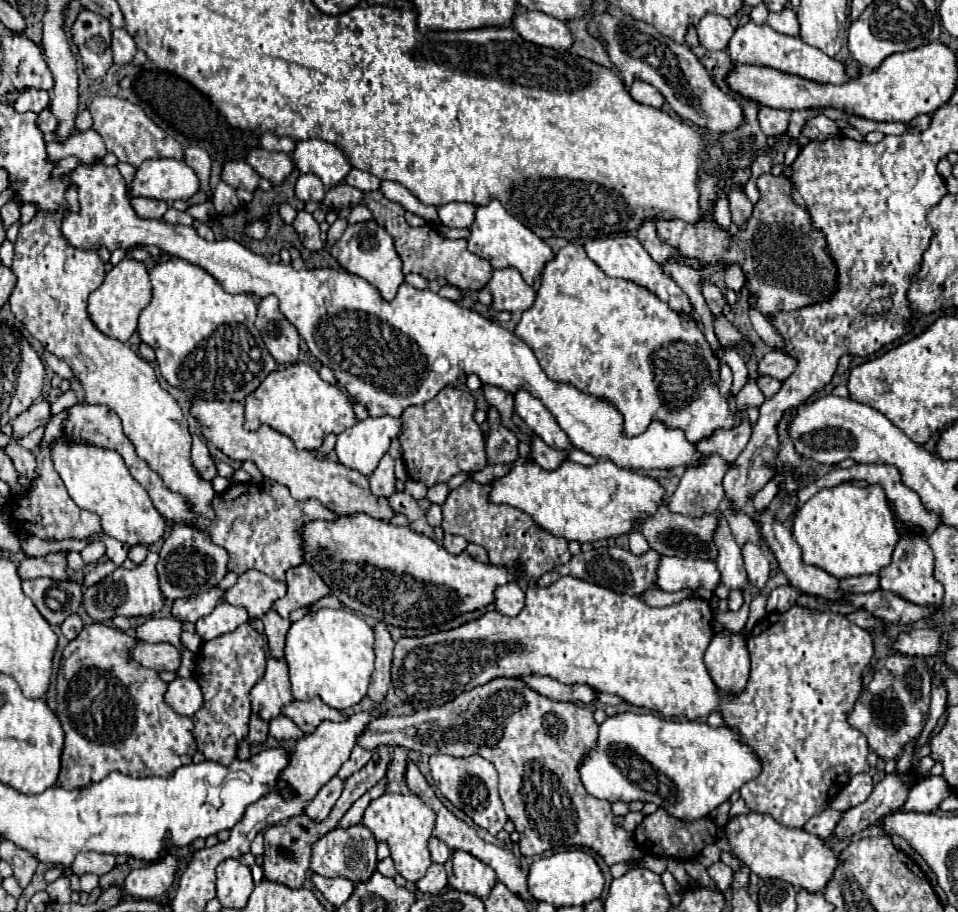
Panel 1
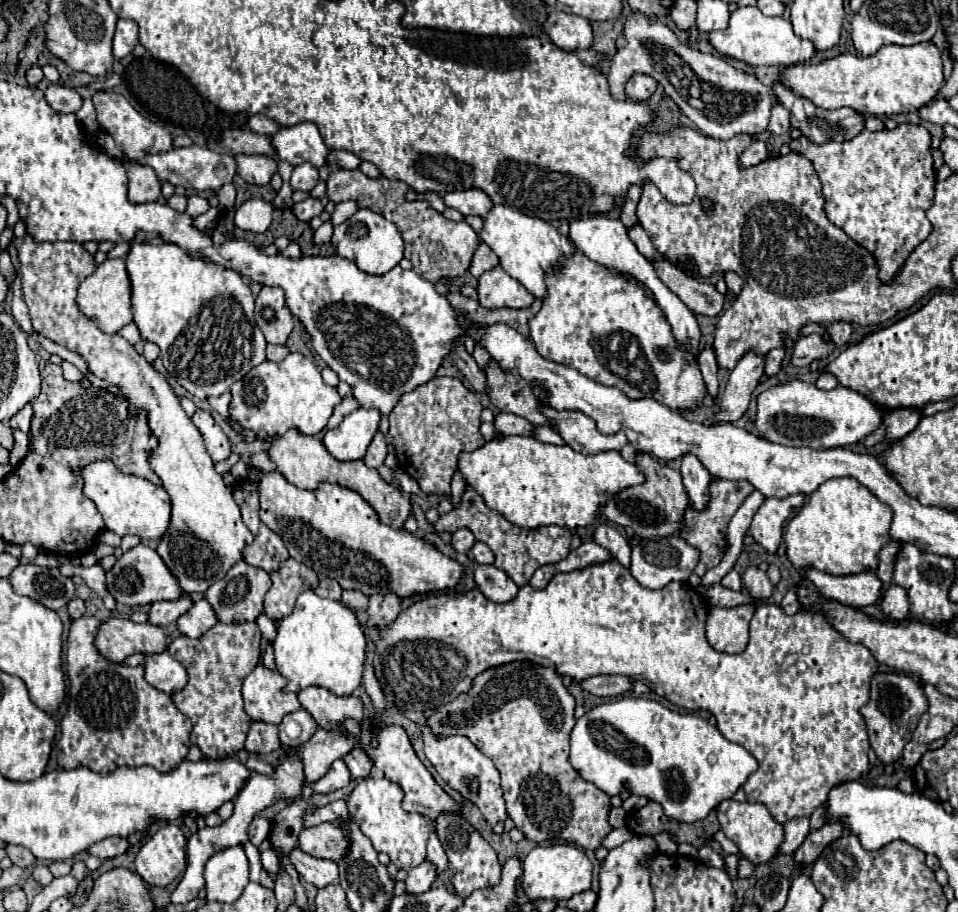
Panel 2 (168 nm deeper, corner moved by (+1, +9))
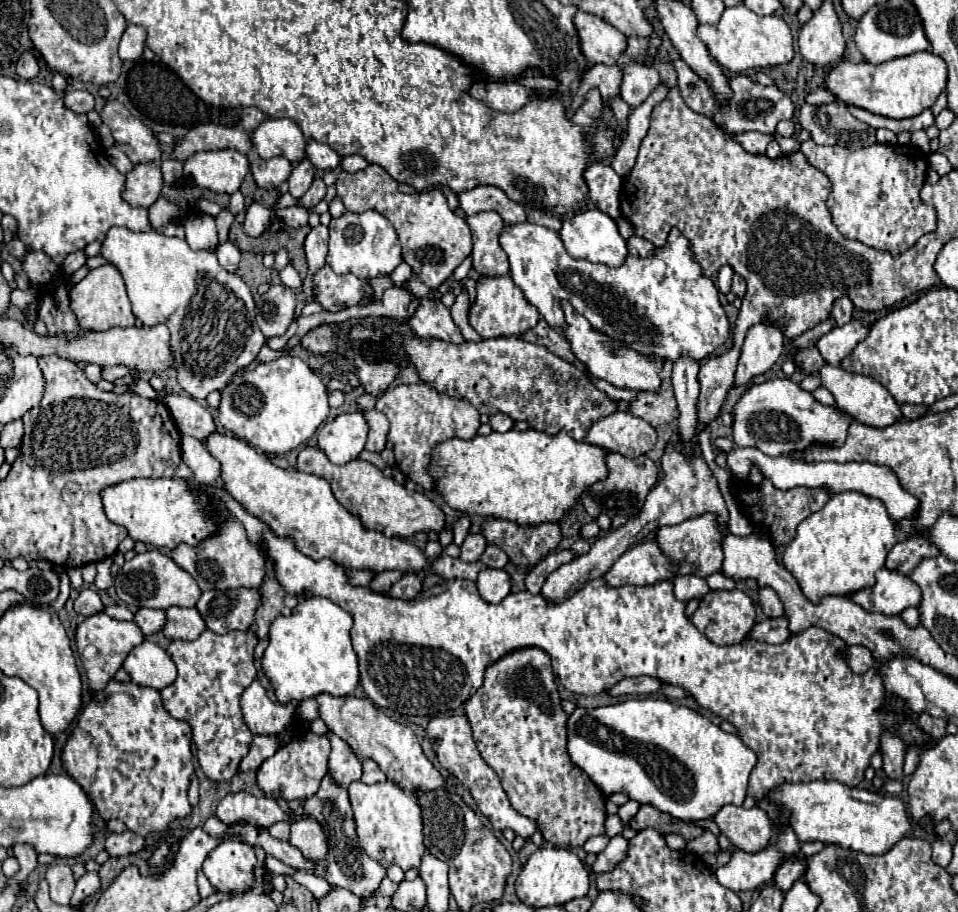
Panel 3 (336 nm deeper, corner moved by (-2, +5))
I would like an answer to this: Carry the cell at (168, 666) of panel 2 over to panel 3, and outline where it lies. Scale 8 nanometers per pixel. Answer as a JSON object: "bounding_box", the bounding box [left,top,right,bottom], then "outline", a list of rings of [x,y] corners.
{"bounding_box":[122,639,176,691],"outline":[[[146,639],[126,655],[122,667],[132,677],[132,683],[158,691],[176,679],[174,661],[160,645],[150,643]]]}

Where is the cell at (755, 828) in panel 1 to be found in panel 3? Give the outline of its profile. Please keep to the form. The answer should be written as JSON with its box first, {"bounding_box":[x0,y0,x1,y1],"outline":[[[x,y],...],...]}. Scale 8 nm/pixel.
{"bounding_box":[714,805,772,853],"outline":[[[724,805],[714,815],[722,835],[726,835],[738,849],[746,853],[758,853],[768,847],[772,837],[772,821],[760,807],[736,807]]]}

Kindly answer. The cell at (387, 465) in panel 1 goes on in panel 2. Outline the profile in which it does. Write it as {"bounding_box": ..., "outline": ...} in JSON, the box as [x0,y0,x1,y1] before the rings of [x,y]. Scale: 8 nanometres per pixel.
{"bounding_box":[363,433,387,469],"outline":[[[377,433],[377,435],[373,437],[373,441],[371,441],[371,445],[369,445],[363,461],[365,461],[367,467],[377,469],[377,467],[383,465],[385,457],[387,457],[387,443],[385,443],[385,437],[383,437],[381,433]]]}

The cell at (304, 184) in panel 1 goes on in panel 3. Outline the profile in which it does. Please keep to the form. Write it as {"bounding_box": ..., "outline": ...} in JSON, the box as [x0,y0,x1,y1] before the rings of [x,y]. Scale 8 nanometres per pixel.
{"bounding_box":[288,159,314,201],"outline":[[[306,159],[300,161],[300,163],[296,163],[296,167],[292,169],[292,173],[288,177],[288,191],[290,191],[290,195],[298,201],[308,191],[312,179],[314,179],[314,167],[312,167],[312,163],[306,161]]]}

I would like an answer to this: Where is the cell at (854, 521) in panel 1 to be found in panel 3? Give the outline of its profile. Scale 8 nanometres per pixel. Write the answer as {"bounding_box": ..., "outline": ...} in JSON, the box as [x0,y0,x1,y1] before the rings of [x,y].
{"bounding_box":[784,493,896,605],"outline":[[[834,493],[832,499],[816,513],[806,517],[798,525],[798,535],[784,551],[784,567],[794,575],[802,593],[816,605],[828,595],[848,597],[860,589],[874,585],[874,573],[884,567],[888,551],[896,543],[896,523],[888,517],[888,511],[880,501],[864,497],[862,493]]]}

